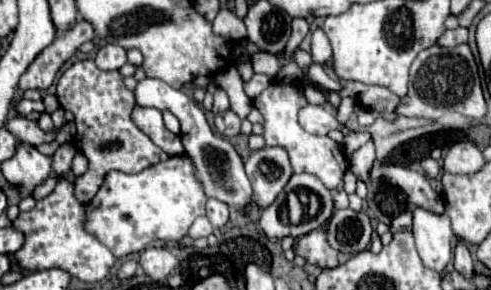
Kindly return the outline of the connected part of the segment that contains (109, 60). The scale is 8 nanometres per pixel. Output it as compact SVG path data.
M104 45L96 55L96 65L102 71L118 71L126 63L126 51L118 45Z

